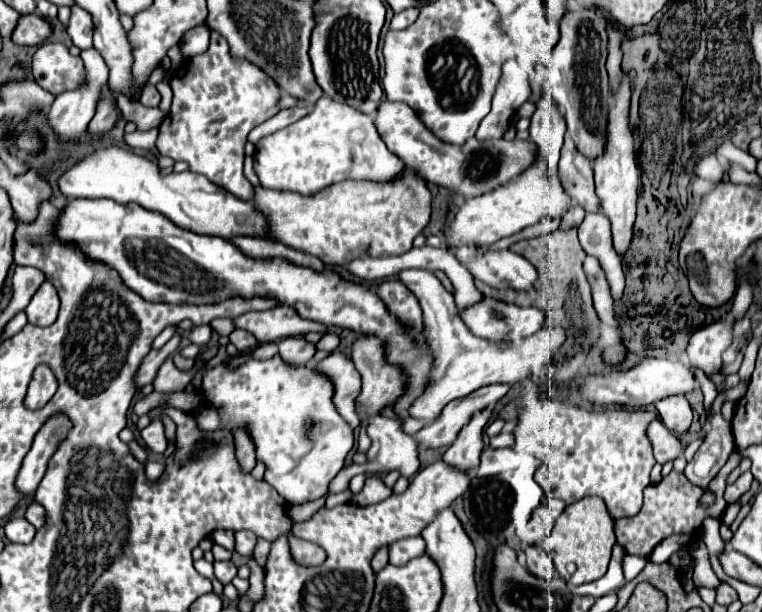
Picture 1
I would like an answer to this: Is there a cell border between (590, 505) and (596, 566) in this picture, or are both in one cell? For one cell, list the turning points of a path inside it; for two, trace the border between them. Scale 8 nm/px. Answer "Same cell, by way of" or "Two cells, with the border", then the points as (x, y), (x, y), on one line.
Same cell, by way of (590, 542)

